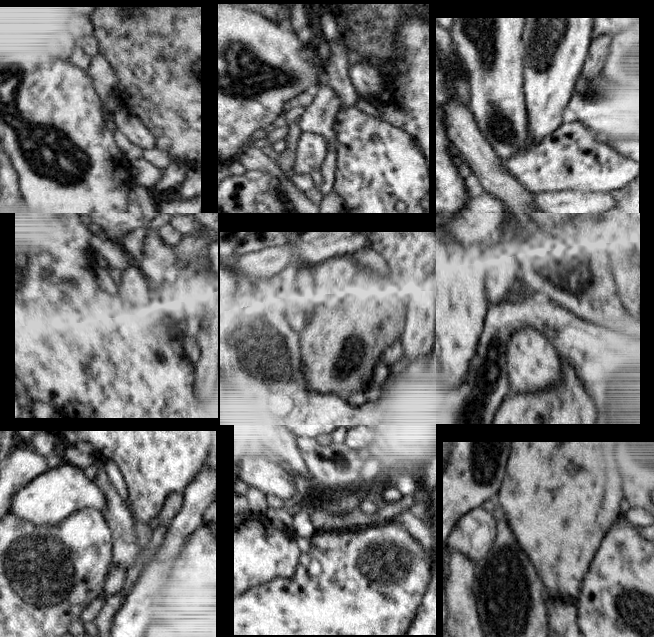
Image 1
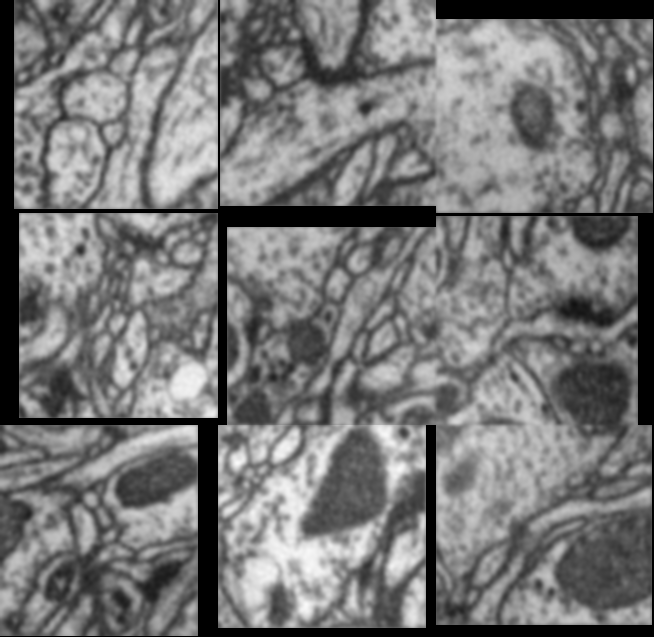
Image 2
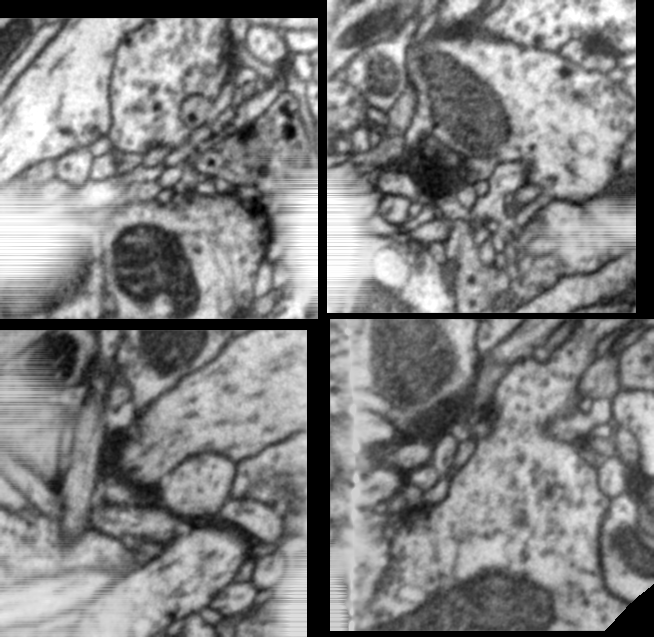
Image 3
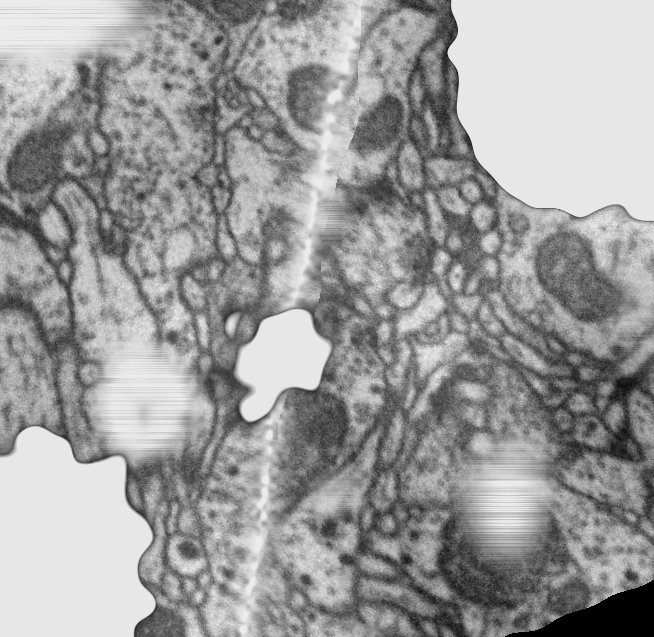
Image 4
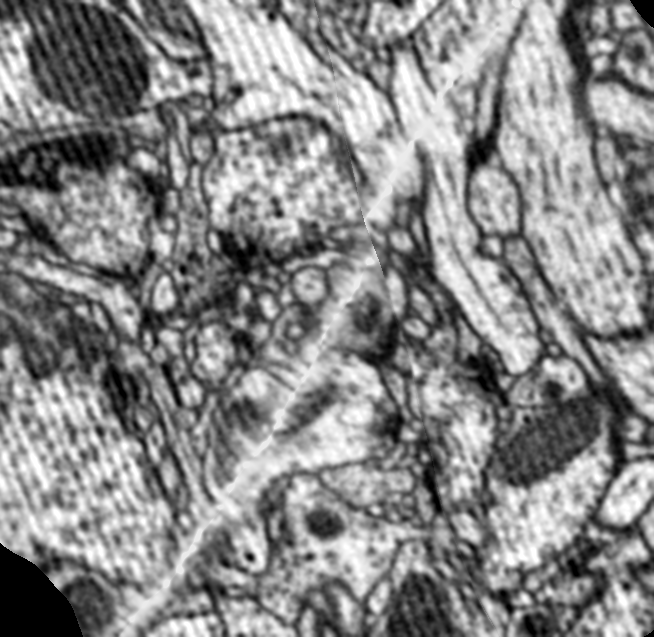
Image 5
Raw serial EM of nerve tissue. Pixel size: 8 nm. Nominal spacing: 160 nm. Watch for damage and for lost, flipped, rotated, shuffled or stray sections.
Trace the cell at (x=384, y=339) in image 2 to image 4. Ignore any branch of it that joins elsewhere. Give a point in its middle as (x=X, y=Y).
(x=412, y=175)

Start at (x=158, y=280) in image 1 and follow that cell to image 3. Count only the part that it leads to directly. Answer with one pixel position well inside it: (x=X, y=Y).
(x=384, y=482)

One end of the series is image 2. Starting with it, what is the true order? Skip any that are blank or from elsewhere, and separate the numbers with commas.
2, 4, 5, 3, 1

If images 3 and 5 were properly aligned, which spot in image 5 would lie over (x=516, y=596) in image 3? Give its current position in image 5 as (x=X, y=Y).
(x=27, y=504)

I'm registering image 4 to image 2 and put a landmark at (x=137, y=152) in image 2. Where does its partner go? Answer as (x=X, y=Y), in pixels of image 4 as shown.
(x=51, y=389)

